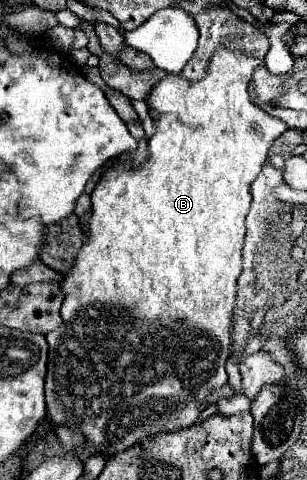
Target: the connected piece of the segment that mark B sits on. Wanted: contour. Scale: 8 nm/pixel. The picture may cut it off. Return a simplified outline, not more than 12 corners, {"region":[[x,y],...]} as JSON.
{"region":[[223,46],[153,88],[61,284],[45,404],[113,458],[227,384],[289,128]]}

